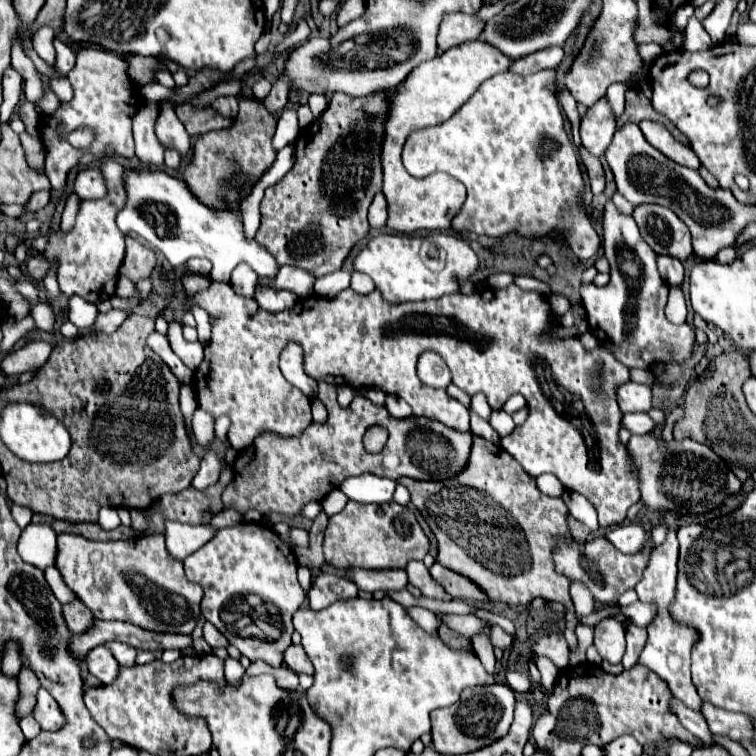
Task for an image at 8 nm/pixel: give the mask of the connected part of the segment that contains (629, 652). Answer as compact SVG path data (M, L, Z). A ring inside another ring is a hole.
M630 623L626 627L626 653L624 653L624 659L622 659L624 669L630 669L638 661L638 655L642 651L644 643L646 643L646 629Z

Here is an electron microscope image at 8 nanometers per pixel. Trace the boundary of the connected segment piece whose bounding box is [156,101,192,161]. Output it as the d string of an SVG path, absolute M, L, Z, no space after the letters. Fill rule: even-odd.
M168 101L160 103L160 113L156 119L156 135L164 149L174 149L180 153L180 157L184 161L188 159L188 155L192 151L190 135L186 133L182 121L178 119L174 105L170 105Z

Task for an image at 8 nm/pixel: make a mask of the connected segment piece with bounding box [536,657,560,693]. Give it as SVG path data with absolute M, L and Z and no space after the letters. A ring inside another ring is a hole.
M538 657L536 665L538 665L540 673L542 673L542 689L546 693L550 693L554 689L554 685L556 685L556 677L558 677L560 669L550 659L546 659L546 657Z

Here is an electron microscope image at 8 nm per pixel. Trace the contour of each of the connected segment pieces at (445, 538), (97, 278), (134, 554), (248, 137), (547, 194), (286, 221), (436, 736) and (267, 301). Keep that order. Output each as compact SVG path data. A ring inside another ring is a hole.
M474 437L470 461L460 475L446 479L444 483L418 481L418 479L408 479L408 477L400 477L398 483L410 491L412 505L422 513L428 527L432 529L438 541L436 561L440 565L470 577L476 585L480 585L488 593L492 601L498 601L504 605L528 605L538 595L542 595L548 601L566 605L566 626L563 635L570 650L577 648L575 628L578 619L575 609L572 609L570 579L554 571L554 543L558 539L572 541L572 535L566 523L568 505L564 503L562 497L548 497L542 491L538 491L534 477L530 477L522 469L522 465L516 459L512 459L512 455L508 455L500 445L494 445L480 437Z
M104 159L102 173L108 183L108 197L96 201L82 201L76 217L76 225L70 233L62 233L60 229L50 237L48 247L42 255L36 255L28 261L28 275L34 281L42 281L50 263L54 259L60 261L58 267L58 285L64 295L80 295L90 303L106 301L114 295L118 269L124 259L124 235L118 231L114 219L122 207L126 207L126 169L122 163Z
M58 535L56 567L64 583L96 619L128 621L158 633L192 633L196 627L202 587L186 579L182 561L166 553L162 535L106 543L78 535Z
M242 99L240 101L240 113L232 121L230 129L218 129L210 131L194 143L194 159L184 169L184 181L188 183L190 191L202 199L204 205L214 209L238 209L238 203L244 199L236 187L224 185L224 177L232 177L236 173L246 173L254 179L258 179L276 159L276 153L270 147L272 133L276 129L276 119L256 101ZM236 161L236 165L230 163Z
M554 69L526 77L506 71L486 79L486 83L482 83L482 87L478 87L478 91L446 123L412 131L404 143L402 161L412 177L422 179L444 171L464 183L468 195L462 209L452 220L451 228L455 233L468 231L476 235L504 237L516 231L520 235L538 239L550 235L552 231L560 231L570 243L574 255L580 261L588 261L598 253L600 237L578 205L582 201L584 181L578 167L576 149L564 129L562 109L550 91L554 79Z
M378 91L366 99L354 99L342 93L334 93L328 109L312 125L304 127L294 141L294 167L272 187L266 189L260 211L262 221L256 233L256 243L266 245L280 265L298 265L310 271L316 279L334 273L342 267L352 247L368 235L366 213L372 197L382 191L382 165L380 165L380 145L386 121L386 95L388 91Z
M492 683L482 687L468 687L462 691L460 701L446 707L432 711L432 743L438 753L448 755L462 755L472 753L480 747L490 745L492 741L504 737L512 725L512 711L514 711L514 693L504 683Z
M256 289L256 295L254 299L258 301L258 305L270 313L278 313L278 311L284 311L288 307L292 307L296 303L296 295L292 291L272 291L272 289Z

